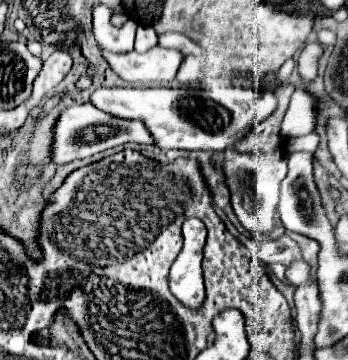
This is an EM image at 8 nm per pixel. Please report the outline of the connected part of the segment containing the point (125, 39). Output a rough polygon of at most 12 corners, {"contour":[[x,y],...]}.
{"contour":[[93,10],[93,34],[101,48],[131,52],[137,22],[111,24],[113,10]]}

